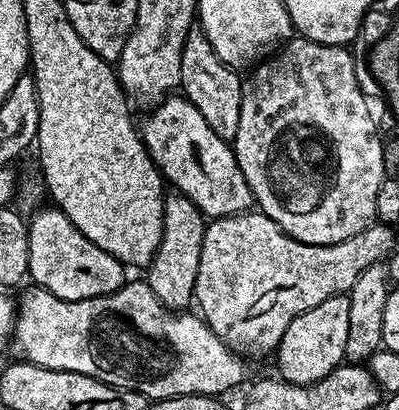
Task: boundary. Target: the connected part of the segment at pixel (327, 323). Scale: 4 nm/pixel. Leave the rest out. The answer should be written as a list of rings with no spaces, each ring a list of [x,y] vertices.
[[[335,294],[322,304],[314,304],[302,316],[290,320],[290,328],[274,351],[279,377],[295,386],[309,386],[325,378],[345,361],[346,332],[350,328],[350,300],[347,294]]]

